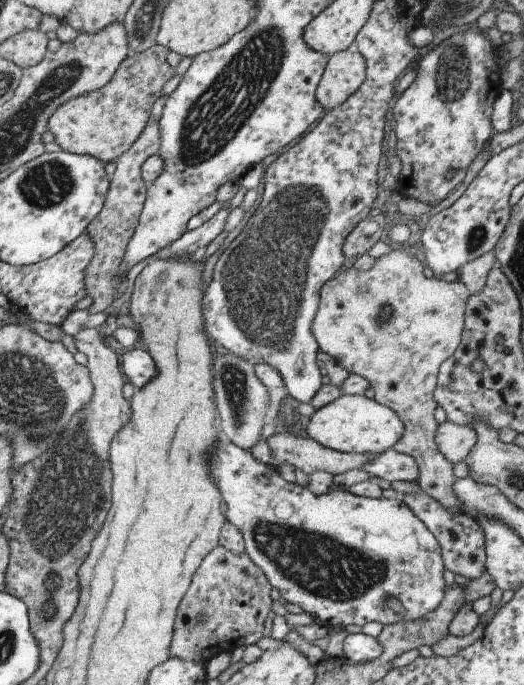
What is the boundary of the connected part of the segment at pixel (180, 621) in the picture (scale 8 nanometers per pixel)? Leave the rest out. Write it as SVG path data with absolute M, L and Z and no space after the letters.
M216 546L202 560L180 602L170 655L206 664L223 651L234 652L241 645L254 645L266 634L264 624L274 603L272 589L266 576L246 552L236 554L224 546Z

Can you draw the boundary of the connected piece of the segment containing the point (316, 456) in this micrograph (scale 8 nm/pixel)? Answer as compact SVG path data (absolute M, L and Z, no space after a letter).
M278 429L273 436L268 438L268 444L270 450L272 450L272 465L271 467L282 466L282 464L290 464L295 469L301 470L304 474L312 475L318 471L325 471L328 473L342 474L342 472L348 472L348 470L362 469L362 466L370 460L370 458L376 458L374 453L369 455L358 455L356 453L342 453L330 448L325 448L311 440L310 438L302 438L297 436L293 432L288 430Z

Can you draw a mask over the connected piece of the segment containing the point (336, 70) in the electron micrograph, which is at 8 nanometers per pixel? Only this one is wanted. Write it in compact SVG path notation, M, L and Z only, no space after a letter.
M347 49L329 56L328 65L316 88L318 103L330 111L344 104L365 80L366 64L360 52Z

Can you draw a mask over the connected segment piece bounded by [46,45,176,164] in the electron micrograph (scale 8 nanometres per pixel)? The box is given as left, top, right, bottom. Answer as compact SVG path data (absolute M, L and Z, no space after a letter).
M157 45L138 54L129 54L108 84L90 94L74 96L56 108L46 122L46 130L53 134L54 141L62 151L89 155L104 164L116 161L138 140L164 84L176 72L168 64L169 53L168 48Z

